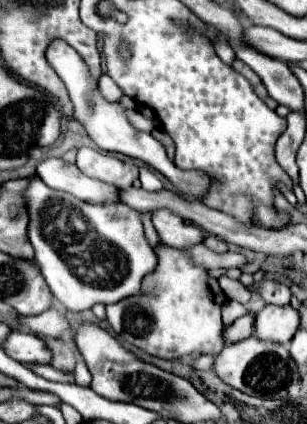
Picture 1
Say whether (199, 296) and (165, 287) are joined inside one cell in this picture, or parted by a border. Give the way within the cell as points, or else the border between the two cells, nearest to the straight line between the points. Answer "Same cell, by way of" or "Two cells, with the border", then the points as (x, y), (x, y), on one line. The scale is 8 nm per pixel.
Same cell, by way of (182, 287)

